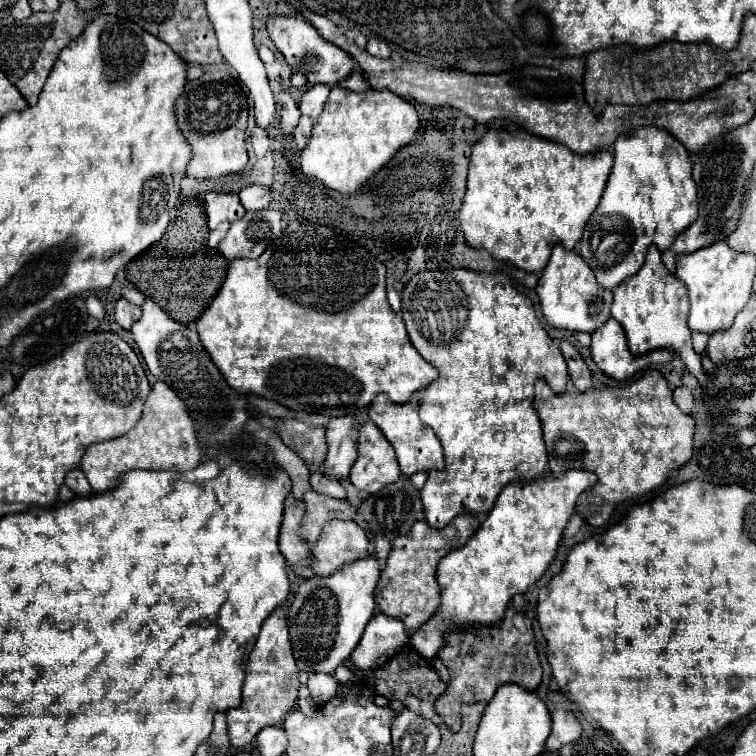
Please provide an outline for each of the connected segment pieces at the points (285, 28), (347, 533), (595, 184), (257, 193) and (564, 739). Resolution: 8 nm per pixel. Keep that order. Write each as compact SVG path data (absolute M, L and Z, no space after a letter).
M276 16L268 22L268 34L274 46L282 52L284 60L292 68L292 72L302 72L308 84L328 84L334 86L336 82L344 80L354 66L354 60L340 50L338 46L324 40L304 18L300 16Z
M352 520L326 522L320 538L310 546L312 572L328 576L340 566L368 556L368 538L364 530Z
M506 130L486 132L486 136L472 146L468 188L458 212L460 228L468 246L484 248L496 260L510 262L524 272L542 272L556 244L562 244L566 250L574 250L580 242L584 226L602 198L612 164L614 158L610 152L580 156L564 144L532 136L524 130L516 130L514 134Z
M254 184L254 186L248 186L248 188L240 190L240 200L242 200L246 210L254 212L254 210L268 208L268 204L272 200L272 194L270 194L270 188Z
M554 708L552 710L552 734L548 736L546 750L560 750L562 746L578 740L580 734L582 734L582 724L572 712L564 708Z

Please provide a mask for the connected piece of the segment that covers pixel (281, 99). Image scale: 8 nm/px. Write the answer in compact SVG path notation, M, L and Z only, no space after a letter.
M276 92L276 102L280 106L280 134L284 138L292 136L294 128L298 126L298 118L300 118L300 110L296 106L296 102L292 100L292 96L288 92Z

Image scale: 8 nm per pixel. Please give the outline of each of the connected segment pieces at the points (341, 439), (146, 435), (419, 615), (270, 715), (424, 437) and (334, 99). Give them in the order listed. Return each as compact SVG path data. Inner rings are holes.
M342 416L328 422L328 456L324 462L324 474L328 478L348 478L350 468L356 460L356 424L360 418Z
M156 382L146 404L140 422L124 436L94 444L82 458L82 472L86 474L94 492L104 494L118 484L122 472L128 470L194 470L204 460L200 444L196 440L192 418L182 398L164 382Z
M460 514L442 530L432 530L426 522L416 522L408 536L396 538L376 586L376 606L380 608L380 612L402 620L408 632L414 632L424 622L428 622L440 604L440 588L436 582L436 566L440 558L464 546L464 542L468 542L478 526L480 522L476 520L476 516Z
M276 608L262 624L254 650L246 662L246 680L242 686L242 706L226 712L228 736L234 748L248 746L256 734L266 726L278 726L284 722L286 714L294 708L298 700L298 666L292 656L292 646L288 638L286 614L282 608Z
M378 394L374 402L368 406L370 420L382 430L386 440L392 444L396 450L396 458L400 464L400 470L404 476L412 476L418 470L442 470L444 468L444 454L442 454L442 444L436 438L434 430L418 418L418 404L416 402L406 402L406 404L394 404L386 394Z
M334 86L328 96L324 112L314 122L310 144L306 146L306 150L302 150L302 172L340 194L346 194L346 196L358 194L360 188L366 184L366 180L378 174L394 158L394 154L400 148L414 142L418 126L420 126L420 120L414 106L388 90L376 92L370 88L366 94L356 94L356 92Z

